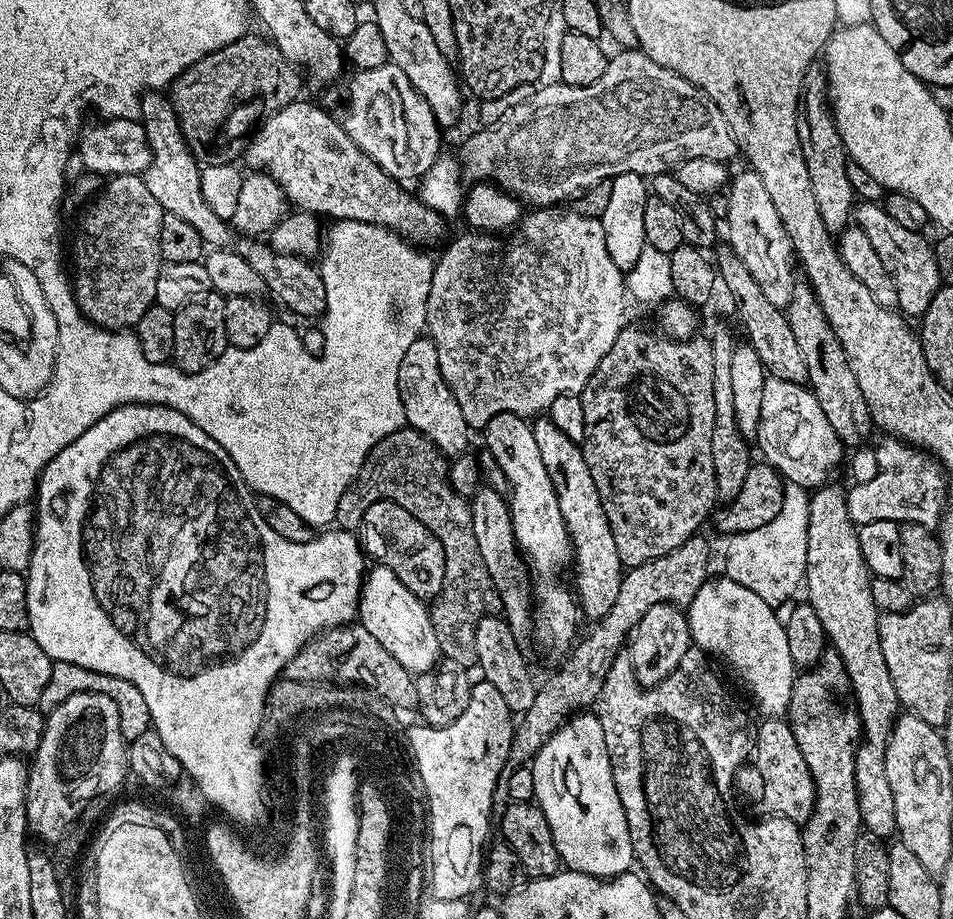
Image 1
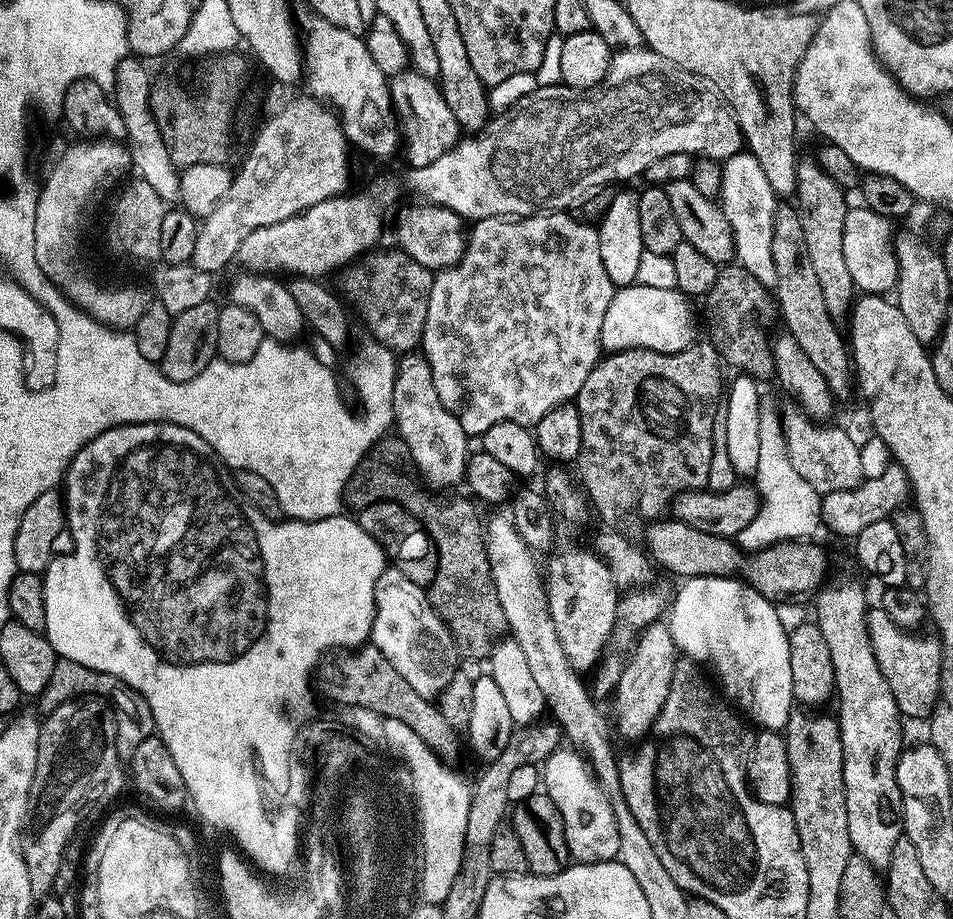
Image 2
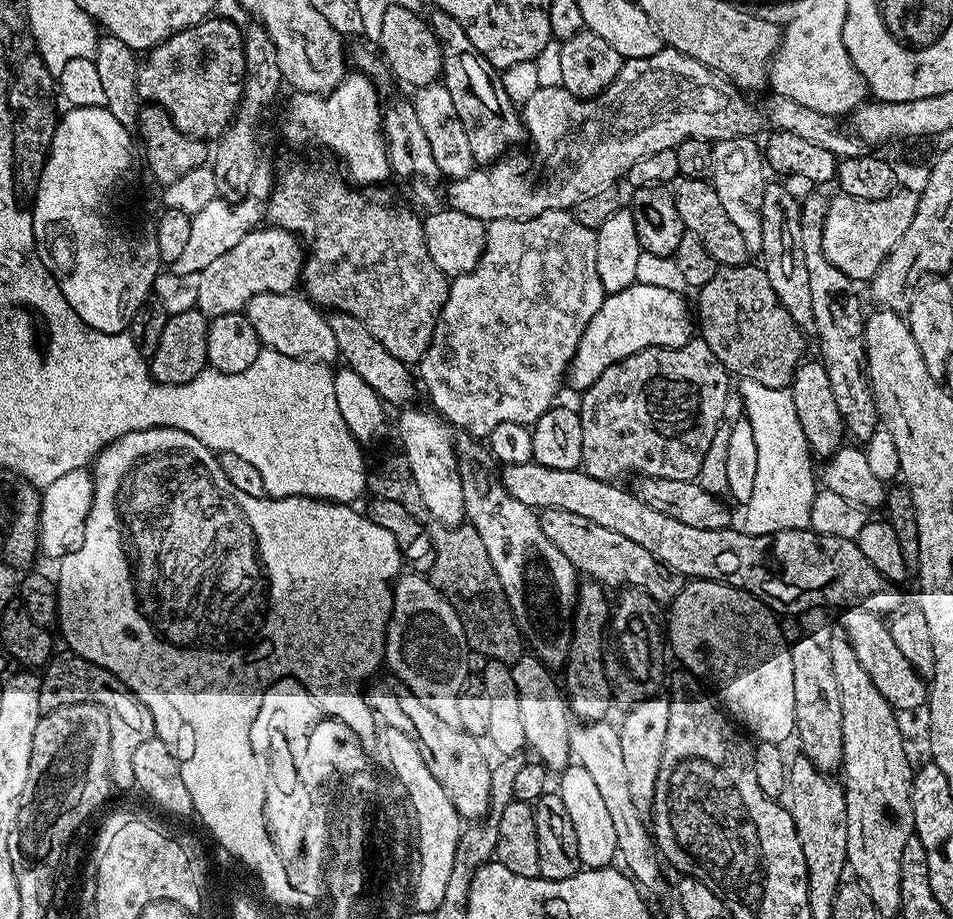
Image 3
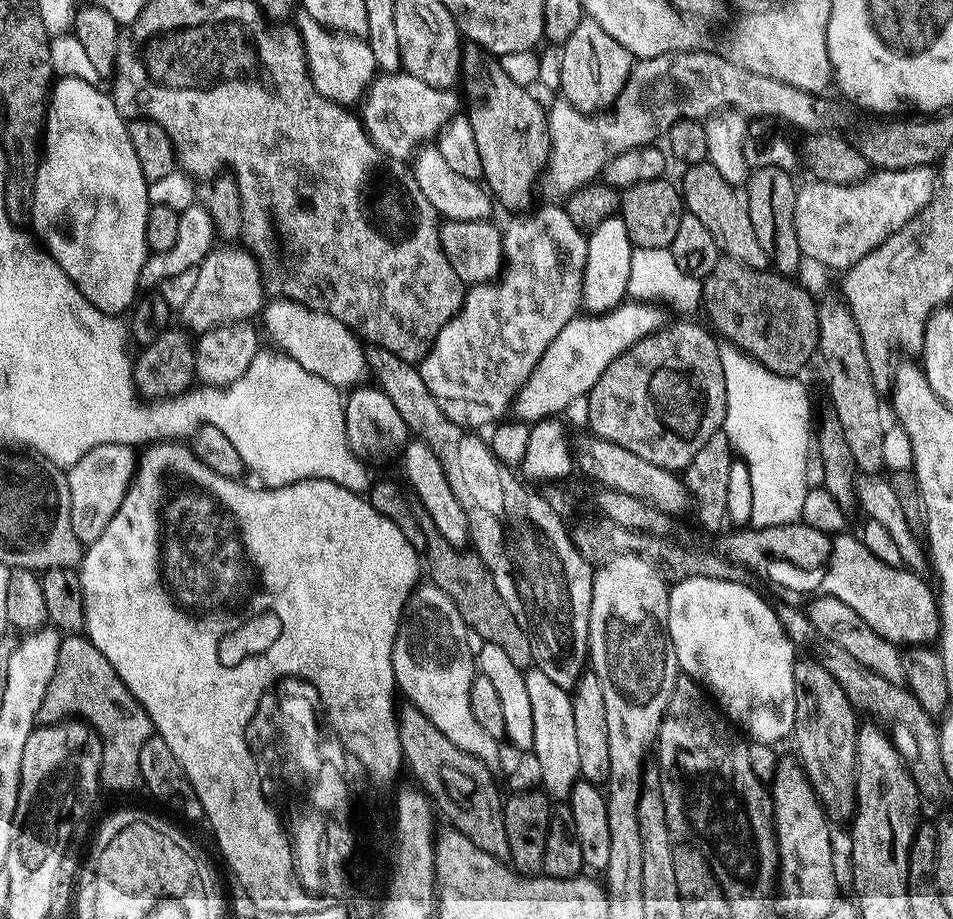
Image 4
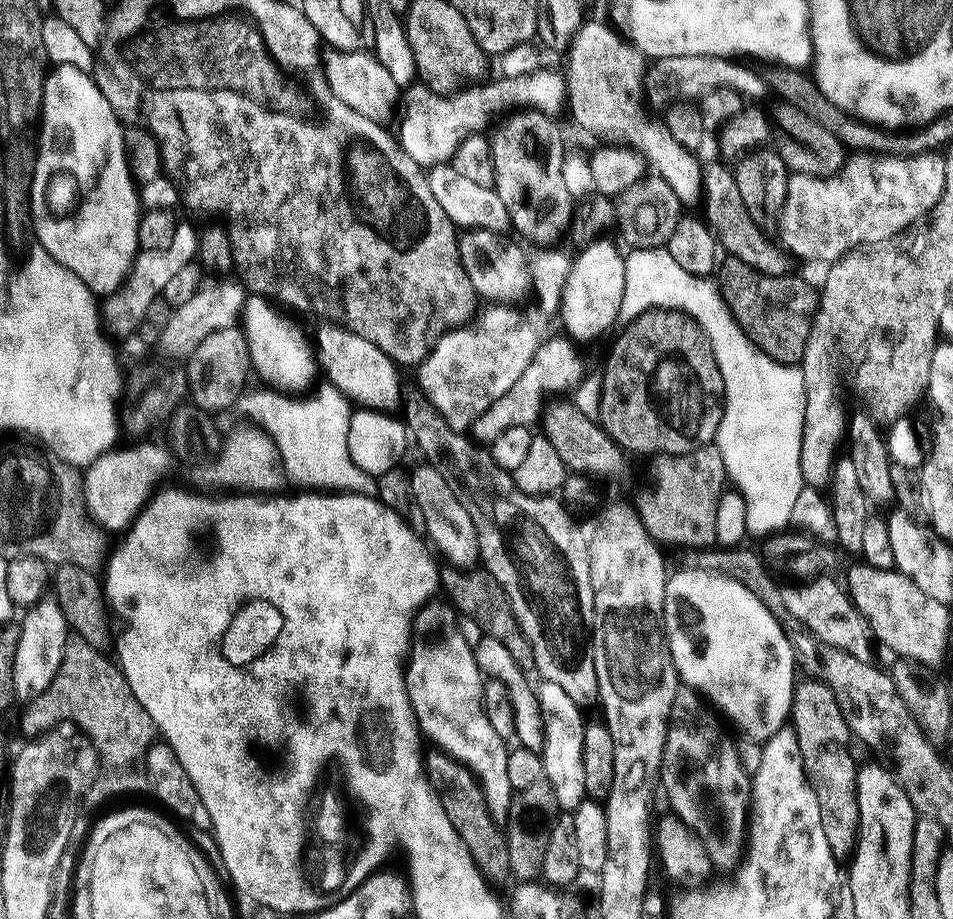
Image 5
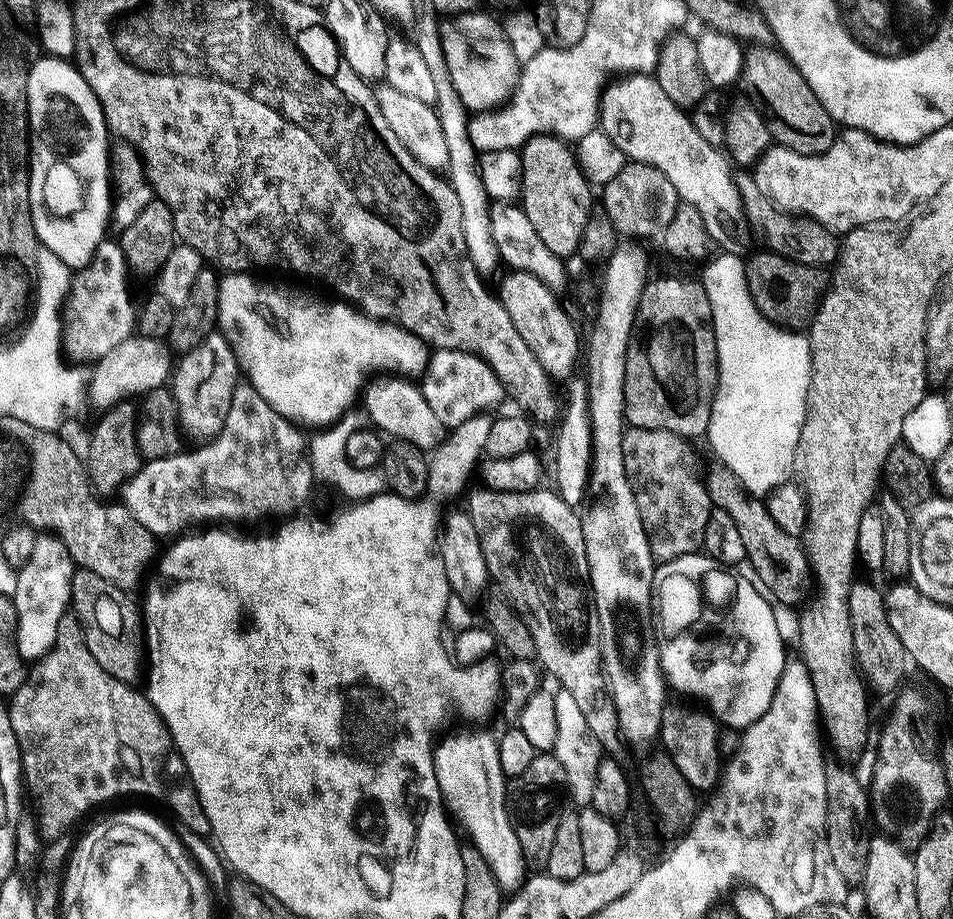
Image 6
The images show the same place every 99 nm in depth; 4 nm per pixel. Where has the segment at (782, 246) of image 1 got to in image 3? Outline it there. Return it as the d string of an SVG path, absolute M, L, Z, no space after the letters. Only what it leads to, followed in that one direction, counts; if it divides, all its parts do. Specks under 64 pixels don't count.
M740 137L738 139L728 139L728 140L718 140L713 143L711 150L711 166L710 171L710 183L715 190L715 193L718 194L718 200L722 203L722 208L725 210L726 214L730 217L730 222L734 223L734 226L742 232L742 238L745 239L746 248L750 254L758 254L762 246L762 201L763 195L765 194L765 186L768 183L767 177L764 177L764 172L766 173L766 164L763 159L763 153L759 143L753 137Z

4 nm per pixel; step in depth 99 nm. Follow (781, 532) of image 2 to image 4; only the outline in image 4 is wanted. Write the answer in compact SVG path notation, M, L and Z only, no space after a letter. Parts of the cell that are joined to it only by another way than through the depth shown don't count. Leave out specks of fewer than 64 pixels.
M728 342L720 349L722 374L726 378L726 414L722 431L728 435L733 453L743 460L750 472L750 490L754 494L751 527L769 528L783 524L795 524L802 514L802 502L806 498L808 481L808 452L810 456L810 428L808 432L808 392L802 379L795 376L779 376L766 366L740 351Z

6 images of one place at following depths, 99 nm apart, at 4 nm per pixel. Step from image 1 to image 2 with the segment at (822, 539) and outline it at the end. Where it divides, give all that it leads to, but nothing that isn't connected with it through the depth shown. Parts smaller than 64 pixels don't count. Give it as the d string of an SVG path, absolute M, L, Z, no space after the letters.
M832 584L821 587L815 593L816 616L814 623L822 630L826 638L826 647L830 649L830 658L834 662L836 679L835 695L840 696L840 737L844 747L844 789L846 790L846 822L850 826L850 842L855 855L866 858L870 866L877 870L886 870L894 854L894 842L904 835L904 807L902 794L898 790L896 763L902 751L900 744L900 720L902 713L878 670L878 658L874 658L874 646L868 634L868 610L870 601L856 584Z

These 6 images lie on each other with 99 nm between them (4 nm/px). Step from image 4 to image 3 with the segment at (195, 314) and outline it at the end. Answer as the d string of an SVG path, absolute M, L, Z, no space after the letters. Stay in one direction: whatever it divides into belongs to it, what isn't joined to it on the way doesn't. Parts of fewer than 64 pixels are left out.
M257 226L199 273L195 308L203 316L211 318L231 312L244 312L250 298L263 292L292 292L301 279L305 255L296 233L284 228Z

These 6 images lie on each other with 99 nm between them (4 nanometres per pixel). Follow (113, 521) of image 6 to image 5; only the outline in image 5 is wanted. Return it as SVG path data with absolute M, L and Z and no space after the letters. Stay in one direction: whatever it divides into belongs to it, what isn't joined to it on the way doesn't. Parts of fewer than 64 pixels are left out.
M67 464L64 468L56 468L56 476L60 476L60 492L64 492L64 508L60 508L60 520L56 520L52 536L46 536L44 544L36 544L36 556L41 556L52 566L96 570L100 563L105 563L106 553L109 551L108 544L104 541L106 532L90 515L84 496L84 482L81 473L76 473L76 470L71 464Z

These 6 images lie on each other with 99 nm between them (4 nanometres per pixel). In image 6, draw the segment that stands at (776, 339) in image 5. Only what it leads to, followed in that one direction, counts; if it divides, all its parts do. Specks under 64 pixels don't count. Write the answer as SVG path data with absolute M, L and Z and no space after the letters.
M763 251L748 258L744 265L752 301L759 312L776 327L795 332L807 329L819 307L820 290L827 287L827 273L813 265L798 264L779 253Z

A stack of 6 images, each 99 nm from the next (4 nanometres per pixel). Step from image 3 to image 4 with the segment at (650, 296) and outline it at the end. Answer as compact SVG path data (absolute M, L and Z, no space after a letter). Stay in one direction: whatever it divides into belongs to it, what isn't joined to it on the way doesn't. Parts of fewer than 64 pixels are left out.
M625 302L611 308L609 312L599 314L577 314L566 326L562 326L558 338L546 346L546 354L538 362L538 366L530 374L530 378L516 391L516 399L512 401L510 409L511 415L517 420L525 422L535 422L537 420L547 420L560 414L563 408L571 406L575 400L583 401L588 392L598 382L602 370L614 362L630 346L634 346L642 338L652 336L653 333L665 327L663 307L656 302Z

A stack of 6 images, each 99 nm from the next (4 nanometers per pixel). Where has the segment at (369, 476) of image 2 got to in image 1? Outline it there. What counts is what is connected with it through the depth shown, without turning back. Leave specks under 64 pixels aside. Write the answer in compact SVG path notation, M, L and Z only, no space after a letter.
M403 426L372 447L360 473L342 498L338 498L335 527L355 533L363 517L360 508L365 508L364 504L374 506L374 502L386 496L392 496L390 502L410 510L410 514L426 526L428 535L442 542L446 574L440 583L440 593L430 604L434 634L438 634L440 655L445 661L465 670L475 669L476 627L483 616L493 611L498 597L486 570L486 562L482 562L482 550L478 550L474 538L471 503L454 491L448 482L446 458L418 430Z

